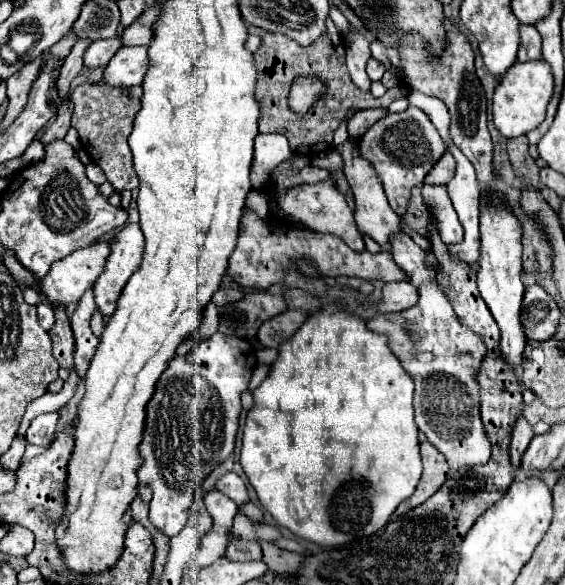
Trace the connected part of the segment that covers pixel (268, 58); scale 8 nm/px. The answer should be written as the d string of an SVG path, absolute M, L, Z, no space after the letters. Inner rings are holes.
M326 18L326 32L312 42L310 46L300 46L294 40L282 36L282 34L272 34L266 32L262 36L260 48L254 52L254 62L258 70L256 78L256 100L260 104L260 118L258 118L258 128L262 134L278 132L284 134L290 142L290 148L294 154L302 156L316 156L320 152L326 152L332 148L332 136L342 118L346 116L348 108L378 108L378 106L390 106L396 98L406 96L408 90L404 86L394 86L390 88L382 98L374 98L370 92L362 92L350 78L348 68L346 68L346 38L336 30L332 18ZM314 74L326 82L328 94L320 98L314 106L314 110L306 116L298 116L288 108L288 92L298 76Z

